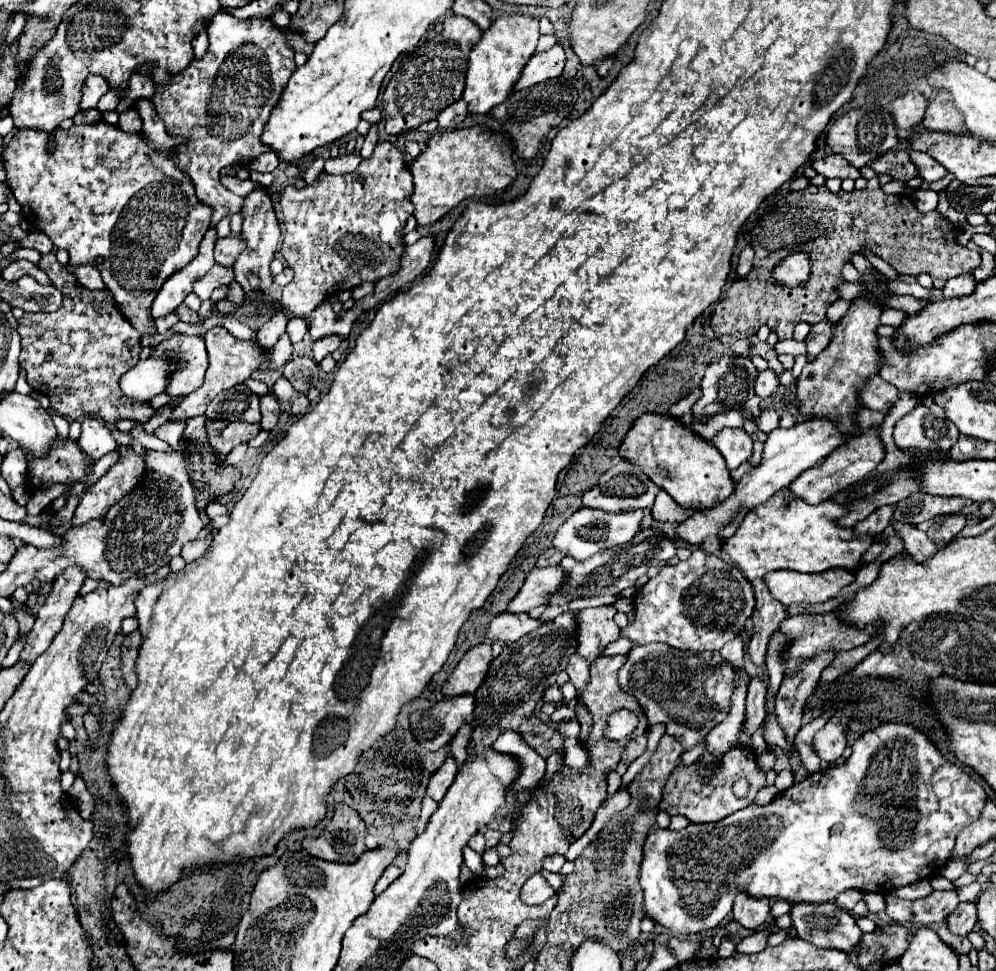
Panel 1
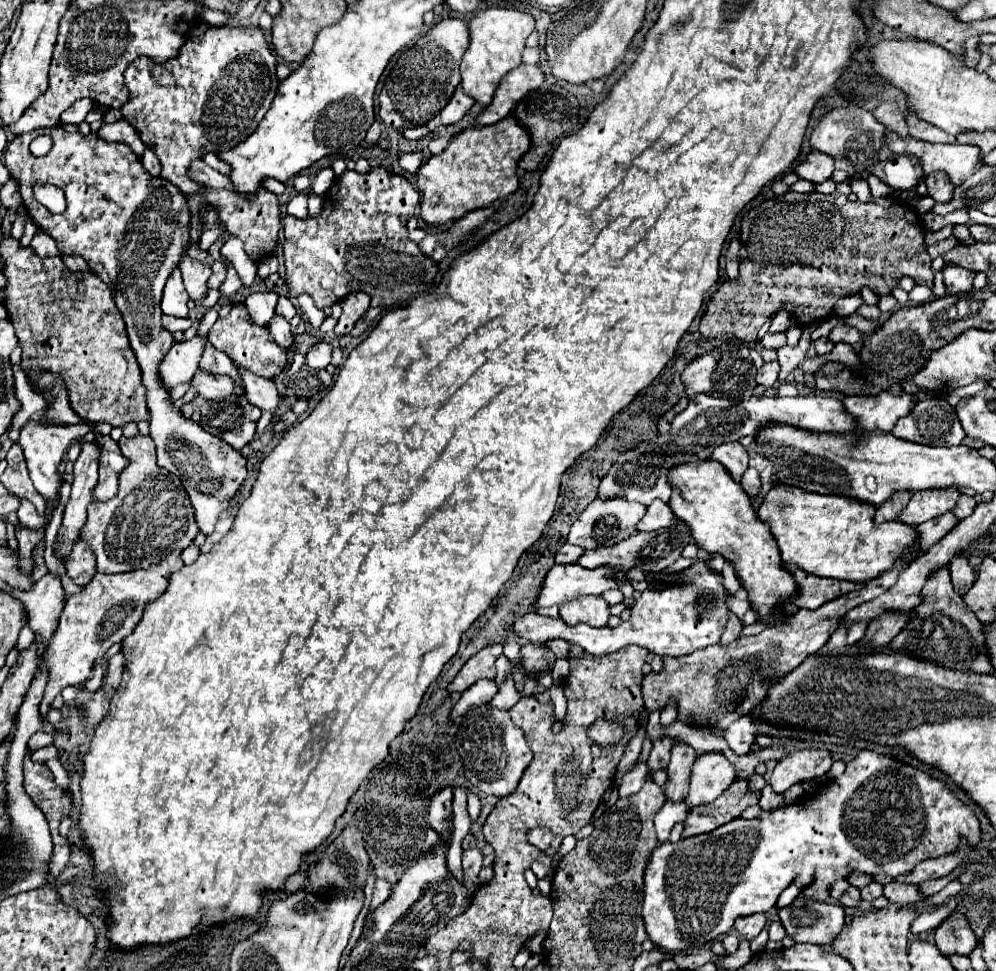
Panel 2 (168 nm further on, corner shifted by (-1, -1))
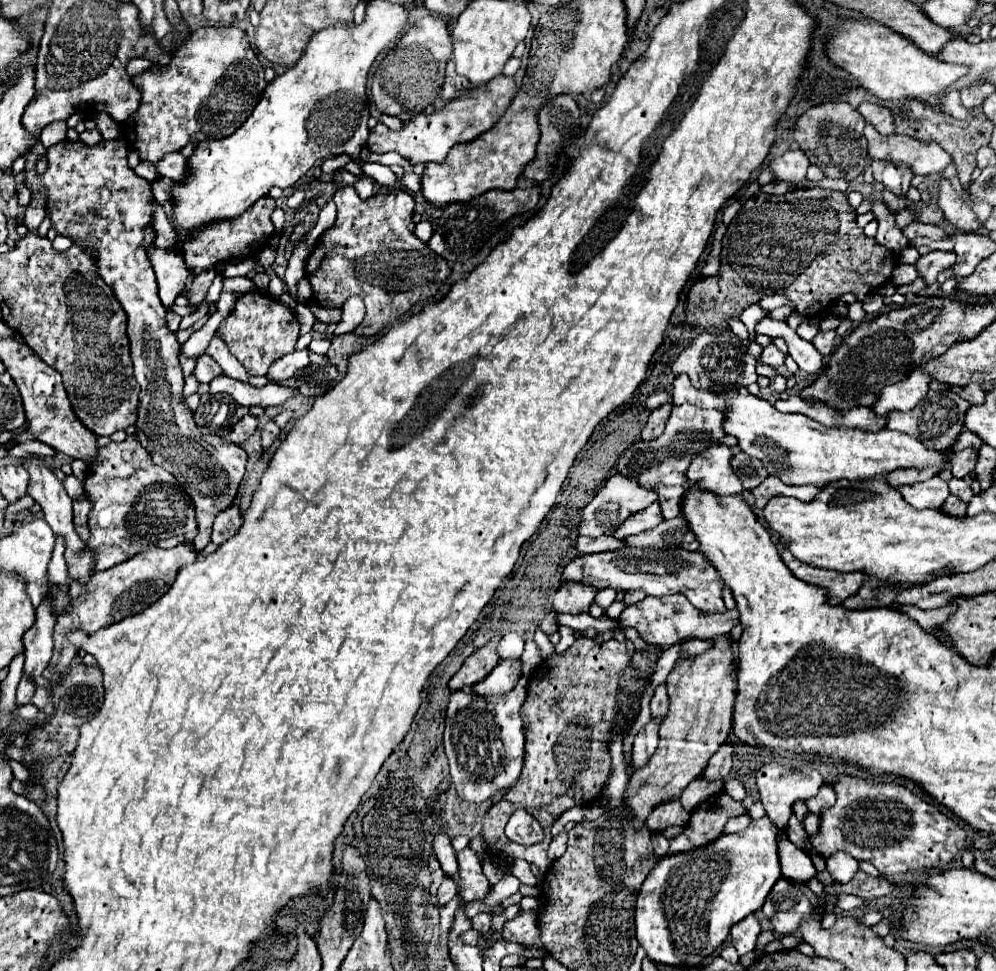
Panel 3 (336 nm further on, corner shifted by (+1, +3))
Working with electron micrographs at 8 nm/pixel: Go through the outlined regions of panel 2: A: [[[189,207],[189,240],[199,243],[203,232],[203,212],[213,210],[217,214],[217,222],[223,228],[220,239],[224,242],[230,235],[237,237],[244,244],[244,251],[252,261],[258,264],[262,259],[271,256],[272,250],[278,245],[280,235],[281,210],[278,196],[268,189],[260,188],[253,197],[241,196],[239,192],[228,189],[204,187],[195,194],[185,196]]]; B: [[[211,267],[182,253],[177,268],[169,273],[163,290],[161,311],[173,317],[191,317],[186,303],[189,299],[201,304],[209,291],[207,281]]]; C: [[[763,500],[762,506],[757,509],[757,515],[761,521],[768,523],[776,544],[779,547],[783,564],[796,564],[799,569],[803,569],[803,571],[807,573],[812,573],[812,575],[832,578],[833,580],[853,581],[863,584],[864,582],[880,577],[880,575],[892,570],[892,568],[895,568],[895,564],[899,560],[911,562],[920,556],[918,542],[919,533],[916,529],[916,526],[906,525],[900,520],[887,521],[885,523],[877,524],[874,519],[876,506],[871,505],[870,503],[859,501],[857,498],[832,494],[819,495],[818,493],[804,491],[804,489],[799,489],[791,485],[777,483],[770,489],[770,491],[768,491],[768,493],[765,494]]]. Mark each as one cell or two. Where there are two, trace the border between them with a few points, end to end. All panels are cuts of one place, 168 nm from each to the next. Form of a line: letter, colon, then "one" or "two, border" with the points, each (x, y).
A: one
B: two, border (176, 269), (180, 272), (184, 290), (189, 298)
C: one

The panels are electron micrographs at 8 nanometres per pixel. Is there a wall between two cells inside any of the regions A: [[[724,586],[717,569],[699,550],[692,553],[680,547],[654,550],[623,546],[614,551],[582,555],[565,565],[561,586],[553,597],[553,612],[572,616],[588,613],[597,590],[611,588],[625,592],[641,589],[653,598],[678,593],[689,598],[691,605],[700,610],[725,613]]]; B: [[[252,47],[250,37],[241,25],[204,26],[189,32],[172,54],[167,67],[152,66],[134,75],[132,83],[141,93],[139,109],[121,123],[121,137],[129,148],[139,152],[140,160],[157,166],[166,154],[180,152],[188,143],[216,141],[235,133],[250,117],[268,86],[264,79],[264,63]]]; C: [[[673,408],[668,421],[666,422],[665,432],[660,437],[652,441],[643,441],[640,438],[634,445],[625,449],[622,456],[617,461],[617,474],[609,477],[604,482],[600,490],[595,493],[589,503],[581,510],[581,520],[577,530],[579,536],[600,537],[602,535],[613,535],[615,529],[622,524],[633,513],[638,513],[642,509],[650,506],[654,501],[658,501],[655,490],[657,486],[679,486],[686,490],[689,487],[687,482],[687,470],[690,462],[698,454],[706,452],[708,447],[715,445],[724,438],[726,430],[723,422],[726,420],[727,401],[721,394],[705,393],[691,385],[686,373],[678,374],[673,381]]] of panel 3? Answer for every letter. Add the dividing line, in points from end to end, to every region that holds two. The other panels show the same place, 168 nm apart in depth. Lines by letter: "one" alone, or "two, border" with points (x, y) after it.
A: two, border (561, 584), (563, 582), (580, 582), (589, 584), (597, 589)
B: one
C: two, border (617, 474), (620, 473), (624, 476), (632, 477), (641, 486), (654, 492)

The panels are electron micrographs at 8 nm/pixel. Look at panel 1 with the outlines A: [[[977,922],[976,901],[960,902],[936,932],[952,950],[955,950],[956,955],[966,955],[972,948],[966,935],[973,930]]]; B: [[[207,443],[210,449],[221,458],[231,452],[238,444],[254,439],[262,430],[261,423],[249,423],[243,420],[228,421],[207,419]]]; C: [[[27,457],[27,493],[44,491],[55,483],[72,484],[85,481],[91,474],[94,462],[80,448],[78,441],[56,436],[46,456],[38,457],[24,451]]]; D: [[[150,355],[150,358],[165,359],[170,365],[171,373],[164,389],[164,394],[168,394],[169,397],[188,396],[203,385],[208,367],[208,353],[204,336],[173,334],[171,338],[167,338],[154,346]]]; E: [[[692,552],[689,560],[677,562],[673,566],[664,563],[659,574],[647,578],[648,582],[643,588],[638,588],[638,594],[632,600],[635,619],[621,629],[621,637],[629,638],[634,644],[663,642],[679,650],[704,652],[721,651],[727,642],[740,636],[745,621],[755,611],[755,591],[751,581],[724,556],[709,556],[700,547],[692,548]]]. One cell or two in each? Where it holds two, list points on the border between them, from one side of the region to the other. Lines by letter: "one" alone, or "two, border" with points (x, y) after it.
A: two, border (944, 920), (955, 934), (965, 936)
B: one
C: one
D: one
E: one

